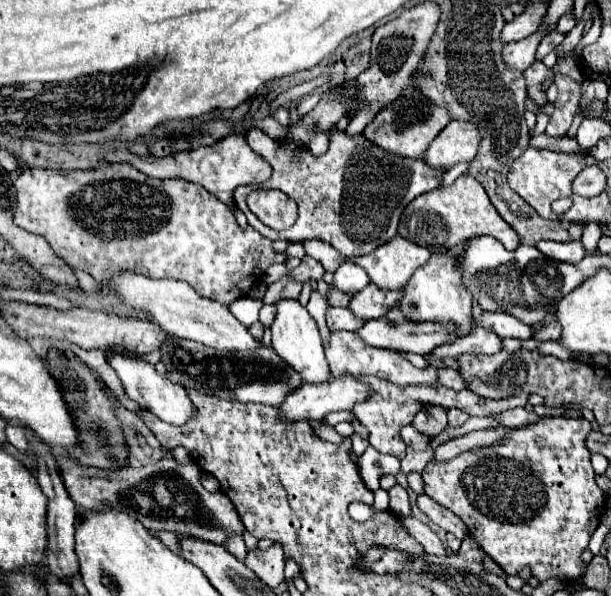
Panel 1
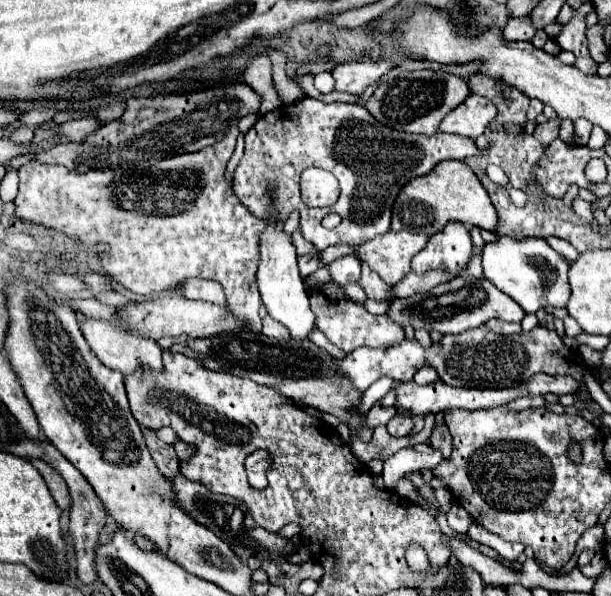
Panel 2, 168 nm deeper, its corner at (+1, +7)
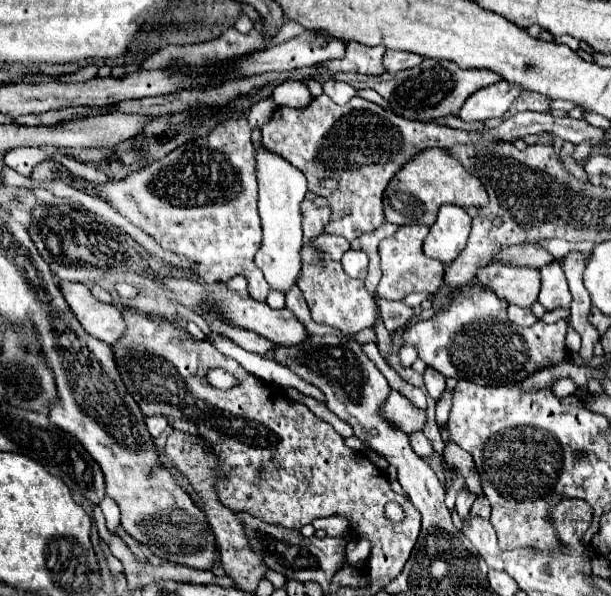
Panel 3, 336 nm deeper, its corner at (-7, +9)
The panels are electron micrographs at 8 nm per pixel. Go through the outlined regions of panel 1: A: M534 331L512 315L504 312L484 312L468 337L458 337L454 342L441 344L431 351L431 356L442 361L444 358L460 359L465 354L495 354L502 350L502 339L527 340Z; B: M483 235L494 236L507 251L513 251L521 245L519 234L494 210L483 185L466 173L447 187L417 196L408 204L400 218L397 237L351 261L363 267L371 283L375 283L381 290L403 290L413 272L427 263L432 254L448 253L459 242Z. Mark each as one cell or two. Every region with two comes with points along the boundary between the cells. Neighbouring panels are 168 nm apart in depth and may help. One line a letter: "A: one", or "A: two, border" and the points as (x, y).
A: two, border (477, 325), (493, 331), (502, 338)
B: two, border (398, 236), (400, 235), (424, 246), (432, 253)

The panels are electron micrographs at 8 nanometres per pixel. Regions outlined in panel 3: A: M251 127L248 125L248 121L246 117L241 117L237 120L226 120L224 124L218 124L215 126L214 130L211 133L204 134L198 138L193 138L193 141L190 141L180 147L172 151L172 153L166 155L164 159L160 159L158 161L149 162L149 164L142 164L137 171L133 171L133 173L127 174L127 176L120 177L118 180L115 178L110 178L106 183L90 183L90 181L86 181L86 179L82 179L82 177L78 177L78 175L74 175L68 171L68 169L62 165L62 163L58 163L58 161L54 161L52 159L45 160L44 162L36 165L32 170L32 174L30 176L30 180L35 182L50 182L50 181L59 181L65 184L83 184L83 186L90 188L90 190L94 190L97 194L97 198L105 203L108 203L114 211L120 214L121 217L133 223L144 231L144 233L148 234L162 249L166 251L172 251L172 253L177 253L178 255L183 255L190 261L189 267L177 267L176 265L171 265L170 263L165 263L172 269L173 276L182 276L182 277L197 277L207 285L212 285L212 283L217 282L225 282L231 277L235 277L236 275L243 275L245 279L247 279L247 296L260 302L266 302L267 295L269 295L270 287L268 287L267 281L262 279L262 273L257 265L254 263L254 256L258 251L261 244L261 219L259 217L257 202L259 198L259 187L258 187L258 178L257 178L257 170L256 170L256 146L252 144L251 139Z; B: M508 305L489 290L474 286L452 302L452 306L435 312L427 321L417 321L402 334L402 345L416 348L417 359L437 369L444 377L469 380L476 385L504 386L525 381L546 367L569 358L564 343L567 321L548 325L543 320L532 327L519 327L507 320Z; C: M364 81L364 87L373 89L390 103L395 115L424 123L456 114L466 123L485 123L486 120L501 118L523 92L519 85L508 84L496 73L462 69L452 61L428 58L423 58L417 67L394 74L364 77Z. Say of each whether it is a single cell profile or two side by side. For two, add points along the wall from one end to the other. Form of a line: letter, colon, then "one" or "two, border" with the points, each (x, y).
A: one
B: one
C: two, border (501, 80), (479, 88), (461, 105), (458, 113)

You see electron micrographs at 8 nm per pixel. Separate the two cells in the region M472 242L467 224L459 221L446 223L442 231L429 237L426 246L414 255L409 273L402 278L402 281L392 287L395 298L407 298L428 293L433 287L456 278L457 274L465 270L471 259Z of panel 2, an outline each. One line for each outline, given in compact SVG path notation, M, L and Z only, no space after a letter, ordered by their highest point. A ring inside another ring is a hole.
M449 221L442 231L429 237L426 246L414 255L411 270L425 273L439 269L459 274L471 259L472 242L467 224Z
M433 269L425 271L425 273L416 273L416 271L410 270L402 278L402 281L392 287L392 293L395 294L395 298L413 297L413 295L428 293L433 287L456 277L457 274L446 270Z

